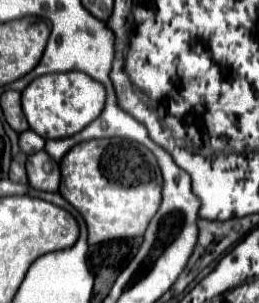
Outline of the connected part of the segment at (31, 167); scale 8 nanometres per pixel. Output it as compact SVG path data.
M45 151L33 153L27 157L27 177L29 187L39 191L57 191L59 189L59 163L53 161Z

